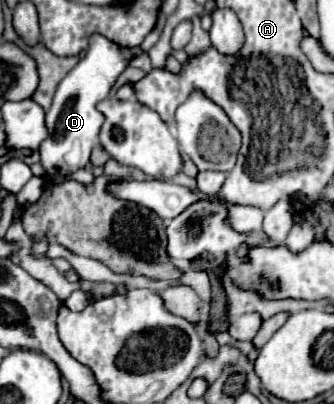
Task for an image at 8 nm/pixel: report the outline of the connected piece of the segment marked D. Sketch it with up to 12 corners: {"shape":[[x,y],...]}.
{"shape":[[91,36],[61,80],[39,146],[45,182],[89,164],[95,104],[141,48]]}

